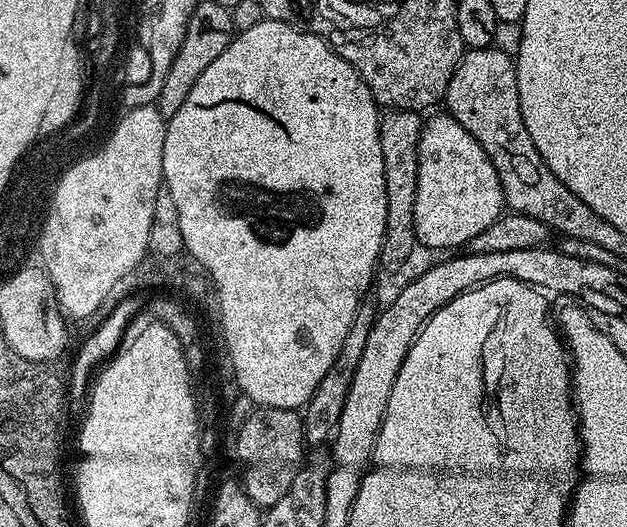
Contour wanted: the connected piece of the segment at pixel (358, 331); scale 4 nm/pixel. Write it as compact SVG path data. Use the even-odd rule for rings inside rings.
M371 299L360 302L354 315L354 323L350 323L350 332L342 342L342 351L338 351L338 359L334 359L330 371L326 371L322 383L314 387L314 395L304 404L302 416L304 419L304 440L309 446L320 447L327 442L336 431L336 424L342 415L342 407L346 407L346 395L350 395L350 383L354 383L354 371L358 371L358 363L362 359L362 351L366 347L366 339L370 339L370 327L374 327L378 305Z

